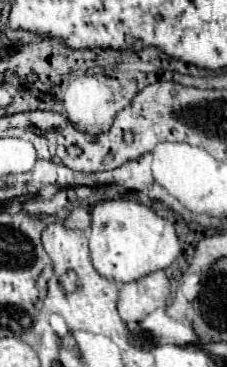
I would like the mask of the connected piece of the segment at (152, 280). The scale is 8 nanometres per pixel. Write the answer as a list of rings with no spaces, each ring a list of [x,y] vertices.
[[[164,271],[144,275],[136,283],[122,283],[118,295],[118,313],[126,323],[138,323],[170,295],[170,281]]]

